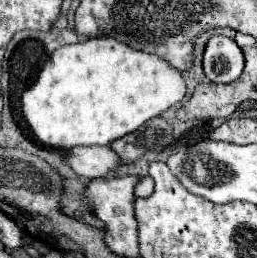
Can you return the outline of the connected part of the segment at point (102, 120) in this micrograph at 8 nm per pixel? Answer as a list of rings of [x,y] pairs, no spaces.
[[[86,39],[54,51],[36,81],[22,93],[22,113],[36,139],[52,149],[110,145],[182,101],[186,85],[176,69],[112,39]]]

